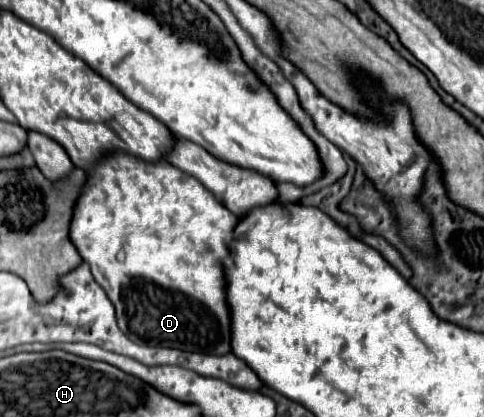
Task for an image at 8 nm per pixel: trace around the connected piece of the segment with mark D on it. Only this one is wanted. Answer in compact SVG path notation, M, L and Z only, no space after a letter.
M111 158L99 174L87 180L75 220L71 242L91 266L99 286L117 310L119 328L141 346L165 346L201 354L231 354L231 310L227 304L227 268L231 266L231 240L239 218L231 214L199 180L167 162L135 162Z

